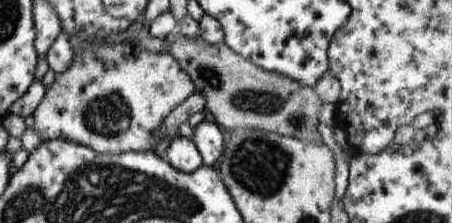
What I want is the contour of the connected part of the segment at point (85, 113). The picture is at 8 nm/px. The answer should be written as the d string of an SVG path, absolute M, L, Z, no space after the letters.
M110 40L83 44L65 72L57 72L53 85L47 89L41 104L32 114L34 130L43 141L61 139L92 148L99 154L154 150L158 130L164 118L180 106L196 90L191 77L180 67L177 59L167 53L145 50L133 42L113 44Z

